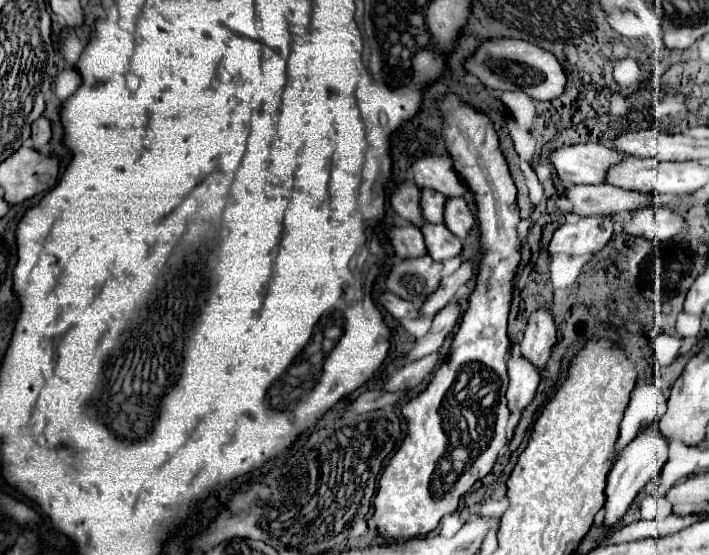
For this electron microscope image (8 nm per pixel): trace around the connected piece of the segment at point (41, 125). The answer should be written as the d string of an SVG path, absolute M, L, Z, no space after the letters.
M39 117L35 123L33 123L33 147L35 149L45 149L49 145L53 137L53 129L51 129L51 121L47 117Z

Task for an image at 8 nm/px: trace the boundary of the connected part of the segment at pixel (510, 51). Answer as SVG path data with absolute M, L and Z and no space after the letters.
M513 37L487 39L465 59L463 67L489 89L523 91L537 101L551 101L565 89L565 73L559 61L555 61L555 57L551 57L551 53L547 53L545 49Z

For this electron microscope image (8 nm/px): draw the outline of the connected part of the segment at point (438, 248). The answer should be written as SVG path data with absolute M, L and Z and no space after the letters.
M423 225L421 233L425 237L425 245L427 245L427 253L435 259L435 261L443 261L449 257L457 257L461 253L461 241L443 225Z

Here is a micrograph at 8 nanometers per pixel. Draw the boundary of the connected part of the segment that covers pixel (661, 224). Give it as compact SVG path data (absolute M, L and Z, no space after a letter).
M657 205L631 211L631 219L623 223L623 233L635 237L647 237L657 243L673 239L683 229L685 223L675 211Z

